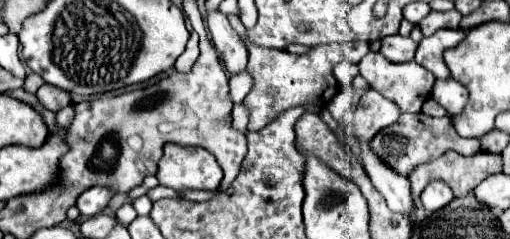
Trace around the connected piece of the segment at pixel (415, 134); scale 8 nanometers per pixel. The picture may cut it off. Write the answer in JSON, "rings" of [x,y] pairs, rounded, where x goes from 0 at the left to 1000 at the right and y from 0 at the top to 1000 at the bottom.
{"rings":[[[792,473],[776,523],[765,523],[761,540],[745,540],[737,573],[725,590],[729,623],[780,724],[800,732],[816,690],[859,665],[871,632],[890,623],[902,649],[929,649],[941,632],[937,582],[910,582],[886,540],[886,490],[839,490],[831,473]]]}

